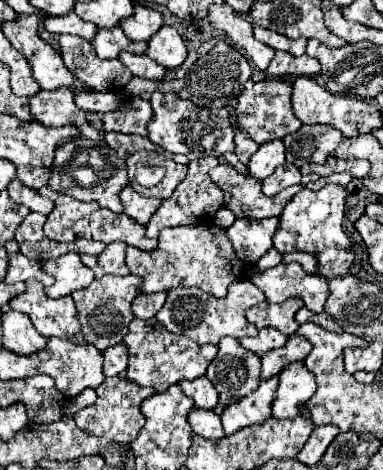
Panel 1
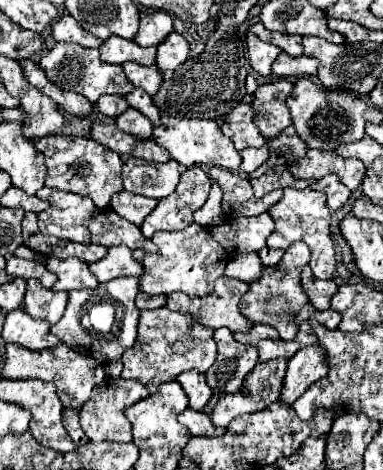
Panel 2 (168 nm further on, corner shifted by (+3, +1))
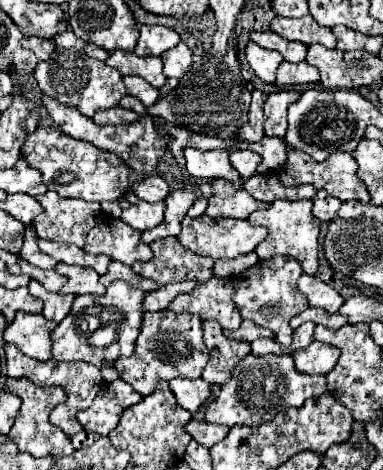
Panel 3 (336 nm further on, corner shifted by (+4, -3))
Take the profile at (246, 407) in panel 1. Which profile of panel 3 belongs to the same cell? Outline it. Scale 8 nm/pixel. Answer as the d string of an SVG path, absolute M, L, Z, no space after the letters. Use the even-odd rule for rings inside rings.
M248 354L232 372L230 382L226 382L218 394L218 398L206 410L206 422L224 424L224 426L258 426L262 422L272 420L278 412L294 406L300 408L304 400L312 396L320 396L326 392L324 376L308 376L294 370L294 362L290 354L266 354L254 356Z

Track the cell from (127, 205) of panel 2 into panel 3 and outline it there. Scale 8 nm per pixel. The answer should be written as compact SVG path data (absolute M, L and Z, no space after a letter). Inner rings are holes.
M126 194L118 200L118 204L122 208L122 220L138 232L154 228L164 218L164 202L150 204L134 194Z

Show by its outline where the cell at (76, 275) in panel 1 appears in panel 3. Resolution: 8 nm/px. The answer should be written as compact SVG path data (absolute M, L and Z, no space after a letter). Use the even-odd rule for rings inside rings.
M58 262L54 270L68 278L64 288L60 288L62 294L104 294L106 292L106 288L98 282L96 270L82 268L82 266L70 266L62 262Z

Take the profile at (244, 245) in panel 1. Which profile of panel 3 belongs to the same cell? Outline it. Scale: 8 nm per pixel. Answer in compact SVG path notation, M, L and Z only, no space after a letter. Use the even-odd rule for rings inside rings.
M200 216L200 218L184 218L182 220L182 234L178 236L180 242L198 252L198 254L204 254L204 256L210 256L214 260L230 260L230 258L236 258L240 254L248 254L248 252L254 252L254 248L266 238L266 228L262 226L252 226L248 224L248 220L236 220L236 218L210 218L210 216Z

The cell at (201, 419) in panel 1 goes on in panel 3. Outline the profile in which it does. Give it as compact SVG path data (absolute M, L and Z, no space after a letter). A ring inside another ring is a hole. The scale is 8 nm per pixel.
M190 420L186 424L186 432L202 446L210 448L214 446L216 442L224 440L226 434L228 434L228 428L226 426L214 426L214 424L208 424L208 422L198 422L198 420Z

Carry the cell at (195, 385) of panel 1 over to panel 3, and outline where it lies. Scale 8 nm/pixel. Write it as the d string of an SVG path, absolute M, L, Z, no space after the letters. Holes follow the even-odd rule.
M174 378L168 384L170 384L170 390L174 392L178 404L192 414L198 412L198 408L210 398L210 386L200 378L196 378L196 380Z

